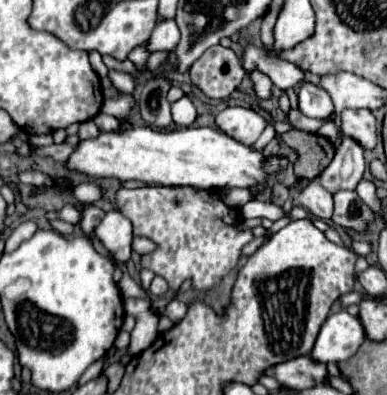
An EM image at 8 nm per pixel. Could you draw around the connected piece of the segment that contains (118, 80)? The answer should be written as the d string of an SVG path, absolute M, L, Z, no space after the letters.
M110 69L108 73L108 77L112 79L112 83L114 83L114 87L116 89L120 89L122 93L132 93L134 91L134 75L132 73L124 73L124 71L116 71L116 69Z

